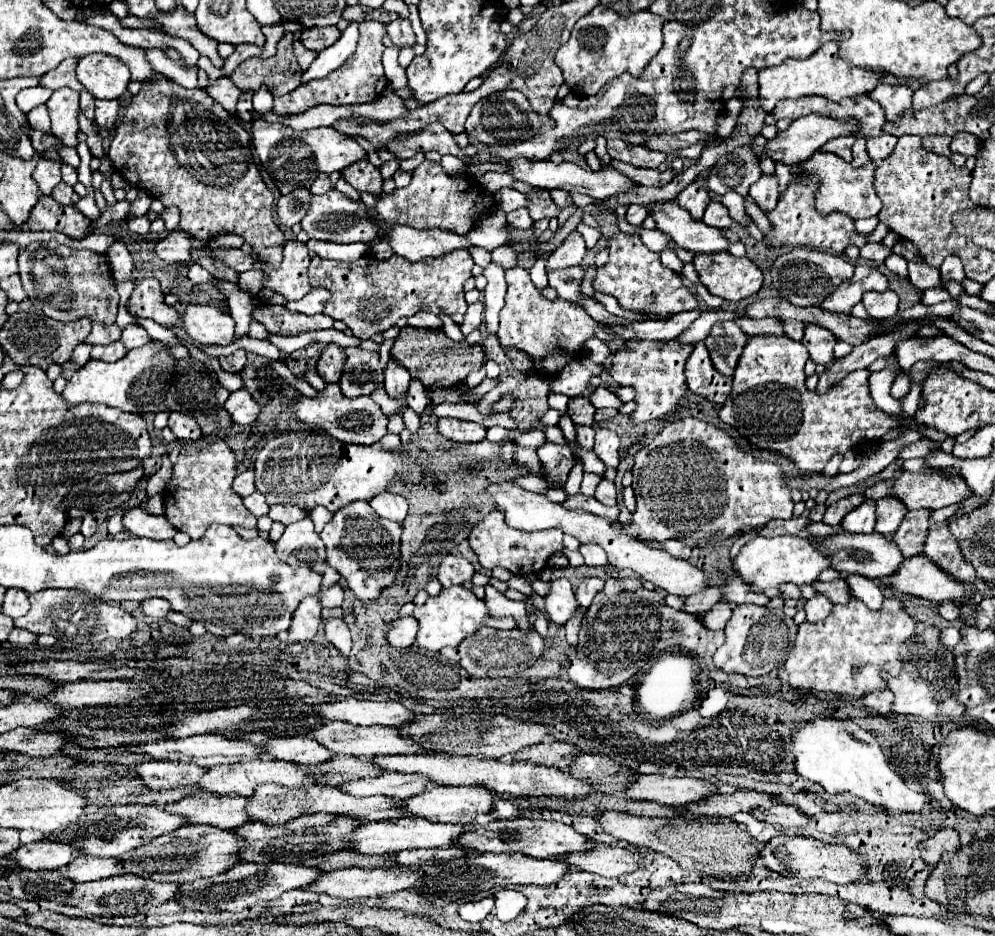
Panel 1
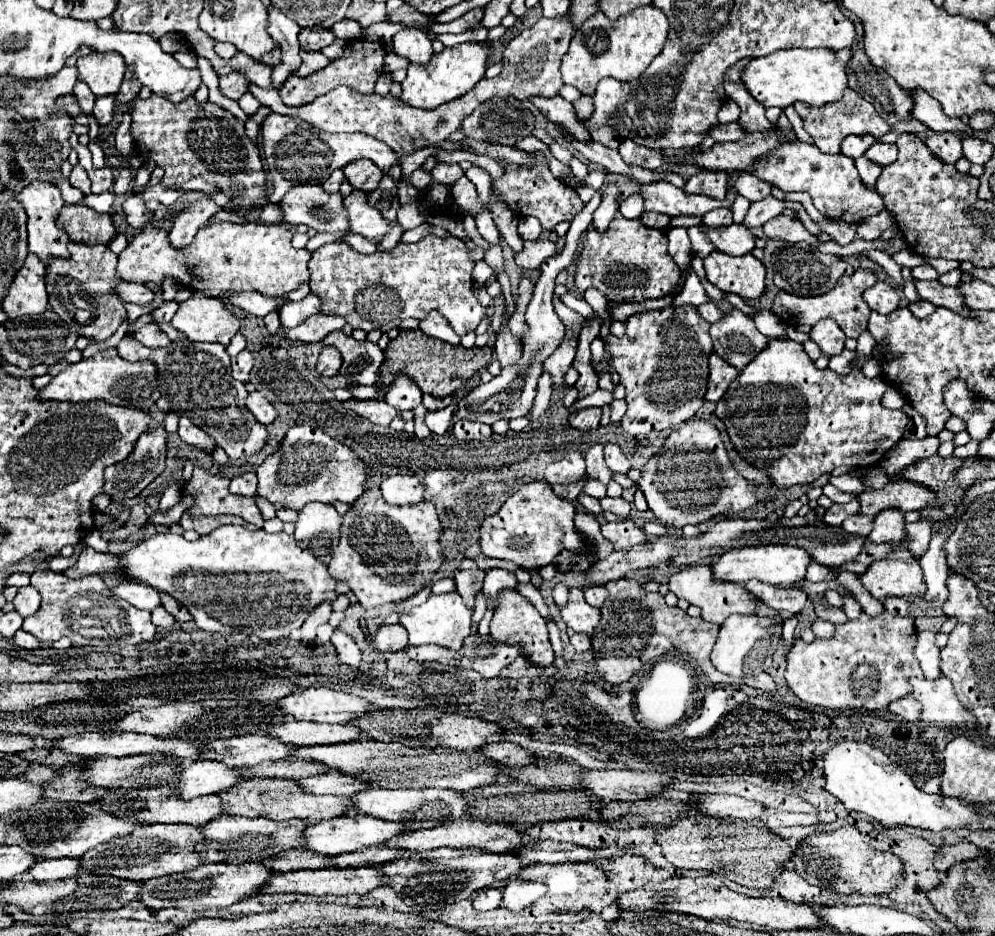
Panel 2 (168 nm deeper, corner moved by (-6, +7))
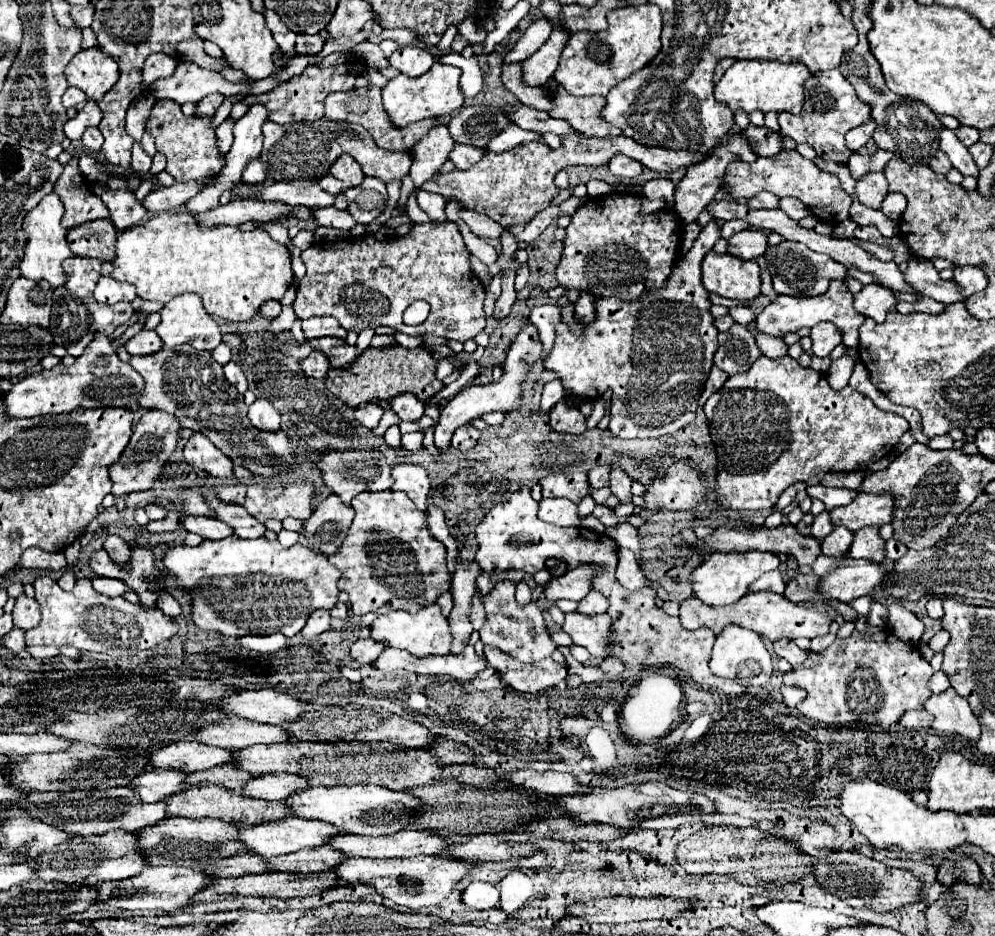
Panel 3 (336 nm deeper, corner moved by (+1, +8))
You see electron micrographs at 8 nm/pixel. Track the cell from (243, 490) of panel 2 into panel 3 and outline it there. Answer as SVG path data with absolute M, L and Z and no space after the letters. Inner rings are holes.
M237 483L237 485L227 485L227 487L221 487L217 491L217 497L225 503L243 503L245 499L245 485Z

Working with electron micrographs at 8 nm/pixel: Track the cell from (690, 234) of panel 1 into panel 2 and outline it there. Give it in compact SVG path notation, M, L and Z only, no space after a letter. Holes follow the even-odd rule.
M732 224L726 228L706 228L706 226L700 226L700 228L724 254L744 256L744 254L750 254L756 246L756 236L742 224Z

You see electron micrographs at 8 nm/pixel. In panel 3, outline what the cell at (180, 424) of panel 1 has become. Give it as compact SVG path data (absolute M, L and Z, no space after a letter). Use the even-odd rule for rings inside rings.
M195 433L183 447L183 457L197 469L207 471L213 477L233 477L233 463L227 455L217 451L217 447L205 439L205 435Z

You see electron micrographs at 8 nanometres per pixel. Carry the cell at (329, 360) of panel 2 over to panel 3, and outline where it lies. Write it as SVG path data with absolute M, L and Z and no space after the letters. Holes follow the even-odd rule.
M313 351L307 359L303 359L303 361L301 361L301 367L303 367L303 371L305 371L309 377L317 377L317 379L325 379L327 371L331 369L329 359L327 359L323 353L319 353L319 351Z

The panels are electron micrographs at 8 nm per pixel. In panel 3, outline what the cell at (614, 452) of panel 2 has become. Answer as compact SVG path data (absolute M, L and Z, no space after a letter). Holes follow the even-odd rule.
M621 467L611 469L609 489L613 491L613 495L617 495L619 501L631 501L631 479Z

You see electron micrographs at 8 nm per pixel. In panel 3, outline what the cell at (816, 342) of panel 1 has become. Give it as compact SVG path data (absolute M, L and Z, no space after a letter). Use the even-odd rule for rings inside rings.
M823 321L811 329L811 341L813 341L813 349L811 349L813 355L827 357L841 343L841 335L833 323Z

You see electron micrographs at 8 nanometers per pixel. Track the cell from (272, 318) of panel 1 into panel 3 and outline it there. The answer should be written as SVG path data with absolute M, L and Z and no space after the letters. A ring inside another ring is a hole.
M311 317L301 321L303 325L303 333L307 339L317 339L317 337L343 337L347 335L347 331L343 327L339 327L337 319L331 317Z

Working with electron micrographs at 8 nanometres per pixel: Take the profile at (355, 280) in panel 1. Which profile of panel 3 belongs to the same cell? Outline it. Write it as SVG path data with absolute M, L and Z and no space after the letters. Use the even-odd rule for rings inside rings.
M453 221L413 225L407 235L393 237L387 241L377 241L373 235L345 237L337 241L319 241L301 253L307 273L299 283L297 299L293 307L299 319L331 315L339 321L341 327L355 333L367 327L387 325L407 335L429 333L429 335L437 335L445 339L467 341L467 339L473 339L485 327L485 313L483 313L485 289L481 281L477 279L477 275L471 273L467 255L469 251L457 229L457 223ZM415 299L425 299L431 305L431 313L425 323L409 327L403 323L403 313Z

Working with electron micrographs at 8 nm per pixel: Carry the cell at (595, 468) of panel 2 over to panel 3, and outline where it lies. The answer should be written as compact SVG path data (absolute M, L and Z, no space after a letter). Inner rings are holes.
M595 465L589 471L589 485L593 489L599 489L603 485L607 485L607 475L609 475L609 467L607 465Z

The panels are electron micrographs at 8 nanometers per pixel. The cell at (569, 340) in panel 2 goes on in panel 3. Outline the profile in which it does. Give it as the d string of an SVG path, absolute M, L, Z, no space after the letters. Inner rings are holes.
M605 195L589 199L571 219L565 237L565 249L561 263L557 265L557 281L565 287L565 293L557 299L559 307L571 304L567 291L581 289L593 297L617 297L625 301L635 301L651 289L659 289L671 275L675 259L681 249L681 225L673 211L657 211L651 215L639 213L639 199L633 195Z

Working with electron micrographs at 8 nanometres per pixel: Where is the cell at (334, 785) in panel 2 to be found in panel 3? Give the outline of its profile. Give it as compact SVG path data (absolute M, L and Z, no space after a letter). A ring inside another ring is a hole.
M261 775L257 779L251 779L241 791L249 797L269 799L269 801L287 801L295 791L305 791L311 787L307 779L301 775Z

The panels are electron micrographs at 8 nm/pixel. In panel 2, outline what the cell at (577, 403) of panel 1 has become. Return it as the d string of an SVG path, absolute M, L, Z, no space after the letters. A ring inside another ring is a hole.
M586 408L586 410L578 410L578 412L572 412L568 416L568 424L576 430L582 430L582 432L588 432L588 430L594 430L600 426L600 414L602 410L600 408Z

